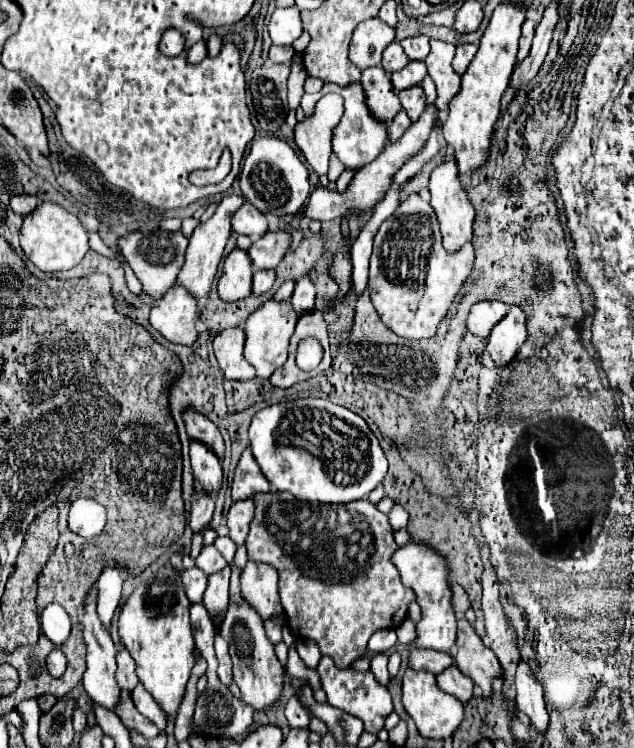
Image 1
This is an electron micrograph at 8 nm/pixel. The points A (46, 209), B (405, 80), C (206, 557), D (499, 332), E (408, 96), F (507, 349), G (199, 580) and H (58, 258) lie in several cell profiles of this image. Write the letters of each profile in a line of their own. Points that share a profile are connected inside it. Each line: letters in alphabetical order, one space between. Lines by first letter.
A H
B
C
D F
E
G

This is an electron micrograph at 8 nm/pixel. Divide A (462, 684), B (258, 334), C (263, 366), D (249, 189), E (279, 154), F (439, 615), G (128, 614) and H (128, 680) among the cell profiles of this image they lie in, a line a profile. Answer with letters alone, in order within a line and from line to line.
A
B C
D E
F
G
H

